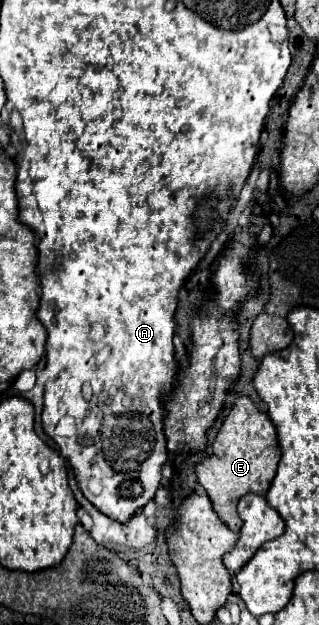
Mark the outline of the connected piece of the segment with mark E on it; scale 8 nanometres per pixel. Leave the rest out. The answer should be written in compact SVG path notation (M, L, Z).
M238 396L234 408L226 416L214 440L214 454L202 458L202 462L196 466L198 482L208 492L214 512L224 520L224 524L230 530L238 532L242 528L242 520L236 512L238 500L248 492L264 496L276 474L278 460L280 460L278 434L268 414L262 414L248 396Z

